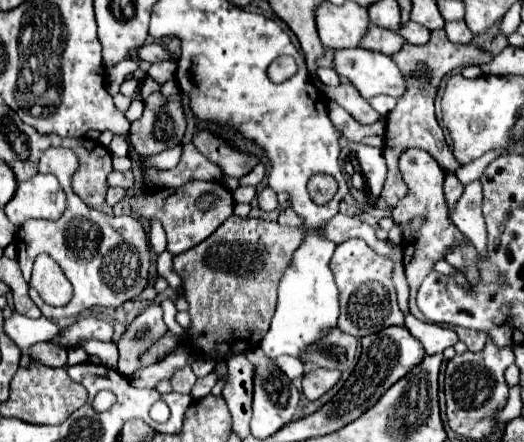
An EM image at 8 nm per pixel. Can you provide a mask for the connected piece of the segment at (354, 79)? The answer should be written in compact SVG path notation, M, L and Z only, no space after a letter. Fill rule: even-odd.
M360 46L332 52L334 52L334 70L342 78L350 80L354 88L362 94L362 98L378 94L398 98L404 94L404 78L390 56Z

